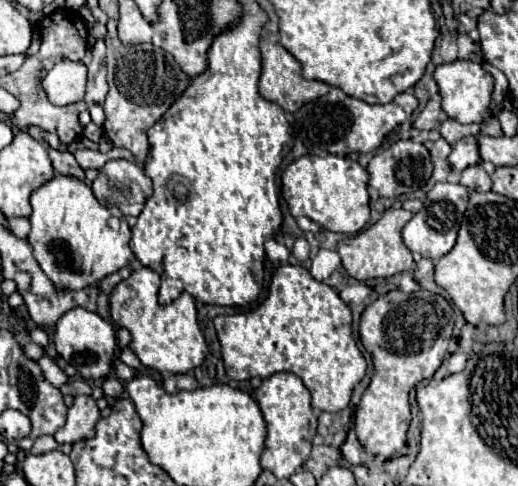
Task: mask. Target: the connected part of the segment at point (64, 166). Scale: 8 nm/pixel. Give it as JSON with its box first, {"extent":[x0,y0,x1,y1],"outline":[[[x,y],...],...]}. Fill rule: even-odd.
{"extent":[46,144,84,180],"outline":[[[46,144],[46,150],[48,150],[48,156],[52,160],[52,166],[54,166],[54,170],[58,174],[68,174],[68,176],[76,176],[76,178],[82,178],[84,180],[84,170],[78,166],[78,162],[74,160],[72,152],[68,152],[68,150],[64,150],[64,152],[54,150],[48,144]]]}

